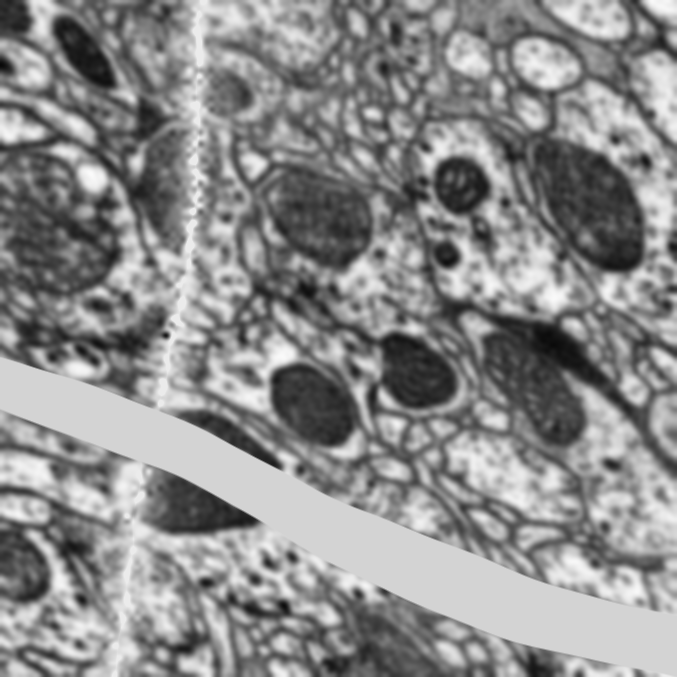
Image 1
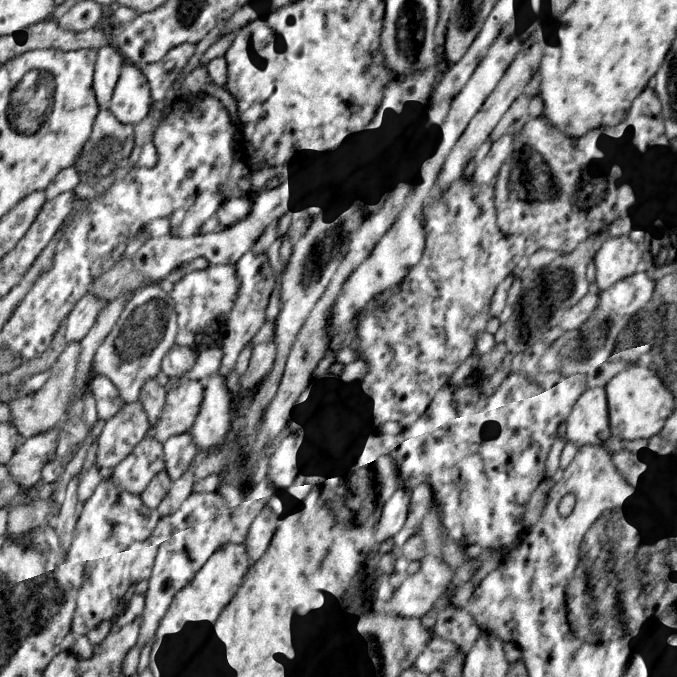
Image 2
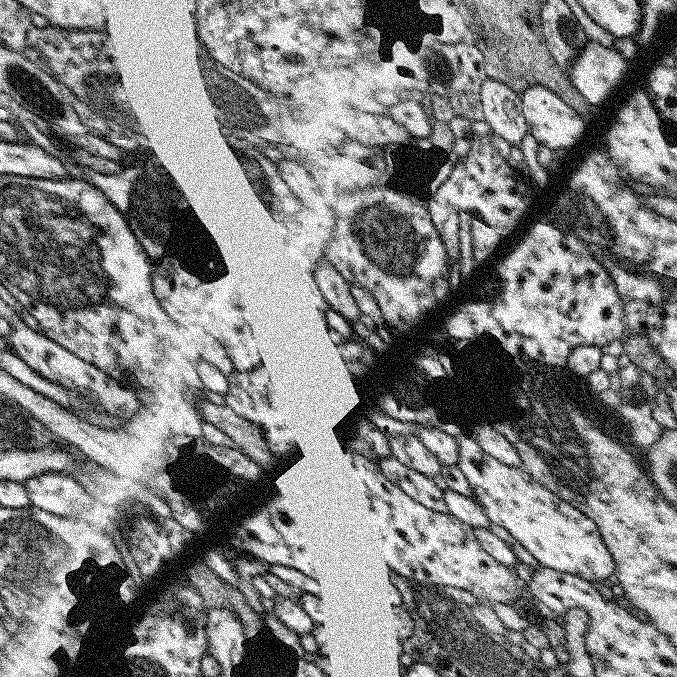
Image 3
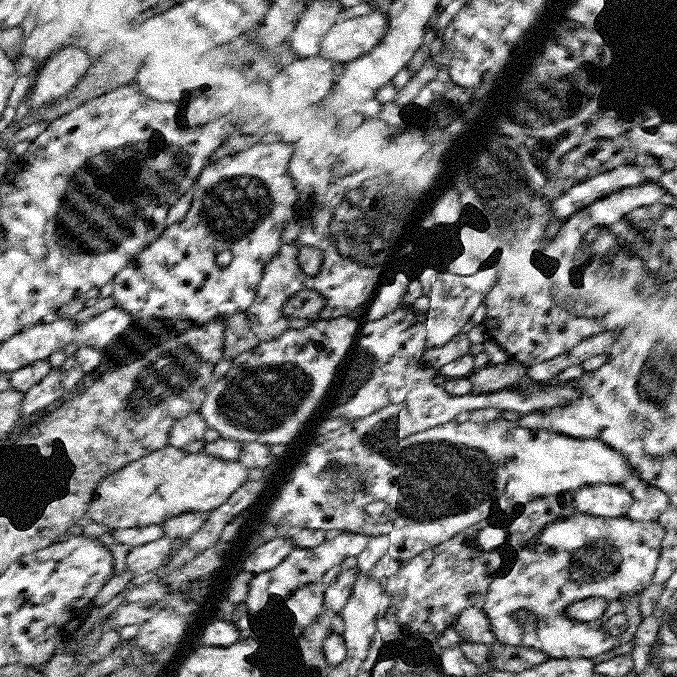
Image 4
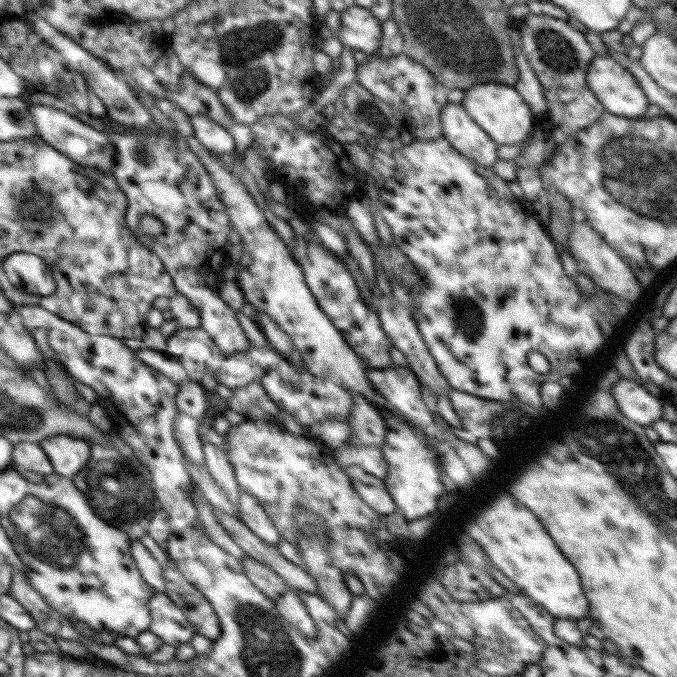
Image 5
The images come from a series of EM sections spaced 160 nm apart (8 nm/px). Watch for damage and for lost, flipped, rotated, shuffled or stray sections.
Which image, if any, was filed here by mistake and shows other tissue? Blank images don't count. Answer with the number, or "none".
none

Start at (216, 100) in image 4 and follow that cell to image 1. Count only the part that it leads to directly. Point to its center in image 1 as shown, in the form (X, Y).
(538, 118)

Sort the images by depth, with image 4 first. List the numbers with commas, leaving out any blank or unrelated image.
4, 1, 3, 5, 2

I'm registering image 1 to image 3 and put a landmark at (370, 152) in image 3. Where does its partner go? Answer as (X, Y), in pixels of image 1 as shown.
(340, 154)

